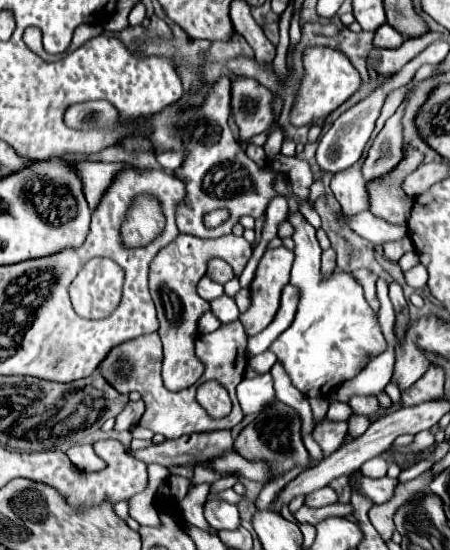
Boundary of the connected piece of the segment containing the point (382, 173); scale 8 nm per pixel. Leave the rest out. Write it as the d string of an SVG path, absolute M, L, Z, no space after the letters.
M402 107L386 121L382 131L372 139L362 165L362 175L366 183L388 177L404 159L404 139L402 139L400 117L402 117Z

